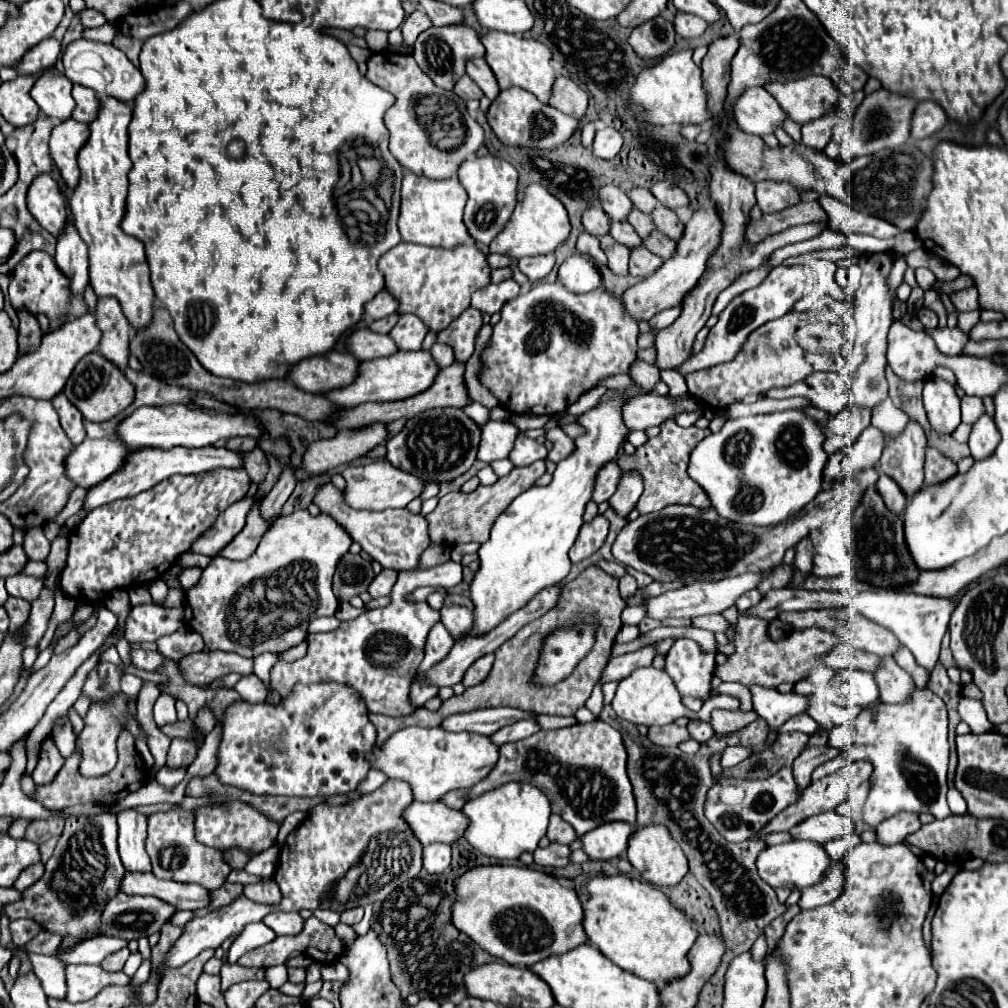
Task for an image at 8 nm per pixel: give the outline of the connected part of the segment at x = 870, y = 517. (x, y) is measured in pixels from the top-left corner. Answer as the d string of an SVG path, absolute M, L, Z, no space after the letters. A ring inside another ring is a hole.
M867 487L859 505L853 509L853 533L855 539L851 547L851 559L859 581L889 591L901 591L917 581L921 569L913 563L913 557L909 555L903 533L903 517L885 507L885 501L875 487Z

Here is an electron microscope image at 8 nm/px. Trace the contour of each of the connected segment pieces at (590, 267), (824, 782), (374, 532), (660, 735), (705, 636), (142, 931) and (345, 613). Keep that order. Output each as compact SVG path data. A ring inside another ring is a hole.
M569 257L559 267L559 281L573 293L589 293L601 287L601 273L591 259Z
M853 761L847 767L843 767L843 769L835 771L835 773L831 773L831 775L827 775L825 779L813 781L809 787L803 789L801 799L797 803L789 805L785 811L781 811L781 815L777 815L771 823L767 823L767 827L759 835L771 833L771 831L789 831L793 825L801 823L803 819L807 819L811 815L819 815L819 813L825 813L825 811L835 811L835 807L847 799L847 795L849 795L851 789L857 789L865 779L869 779L871 771L873 771L873 765L869 761Z
M325 483L315 491L313 503L321 509L321 513L331 515L349 535L357 541L363 551L367 551L373 559L377 559L383 567L395 571L413 571L421 553L429 547L427 521L423 515L413 515L407 509L385 509L385 511L355 511L345 505L343 493L333 485Z
M675 723L669 725L661 725L661 727L649 727L647 737L663 747L677 747L677 743L689 739L689 733L685 727L679 727Z
M657 627L649 633L643 633L641 637L637 637L635 641L627 643L627 645L615 645L613 647L613 655L619 655L619 653L627 653L627 651L635 651L635 649L641 649L657 639L663 639L663 637L687 637L687 639L693 639L699 643L699 647L703 651L715 651L717 653L717 639L711 631L705 631L705 629L695 629L695 627Z
M117 893L113 899L107 901L105 909L101 911L101 919L97 923L97 935L107 935L107 937L121 937L125 941L139 939L139 937L149 937L157 933L169 917L177 911L177 907L157 899L157 897L131 897L125 893Z
M347 601L340 602L339 608L335 613L335 617L337 617L340 621L350 621L363 613L366 613L368 609L365 607L362 608L355 608L350 605Z

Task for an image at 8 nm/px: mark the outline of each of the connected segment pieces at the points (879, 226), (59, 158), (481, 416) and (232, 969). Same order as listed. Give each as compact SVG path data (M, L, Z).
M821 195L819 197L821 207L829 213L829 227L837 229L841 233L869 233L873 237L895 237L897 233L901 233L901 229L893 227L893 223L885 223L885 219L877 219L873 215L861 215L859 211L855 211L853 207Z
M67 119L53 127L51 133L51 157L57 163L57 169L65 183L69 185L69 193L79 181L79 167L77 167L77 153L89 137L89 127L85 123L77 123L75 119Z
M477 401L467 403L467 405L463 407L463 413L465 413L467 417L475 419L475 423L477 423L477 425L487 423L487 419L489 419L489 409L487 409L487 407L483 407L483 405L481 405L481 403L477 403Z
M233 939L225 941L221 947L223 947L224 956L222 958L222 966L220 970L221 977L221 992L224 993L231 985L239 983L245 980L263 980L265 978L264 968L245 968L238 964L229 964L227 961L227 952L231 947Z

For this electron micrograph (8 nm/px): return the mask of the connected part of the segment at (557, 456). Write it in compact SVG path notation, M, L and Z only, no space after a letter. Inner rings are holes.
M551 429L545 437L549 441L553 441L553 449L551 449L551 453L547 457L551 461L555 461L555 463L559 463L561 459L569 457L575 451L575 441L571 437L567 437L561 429Z

